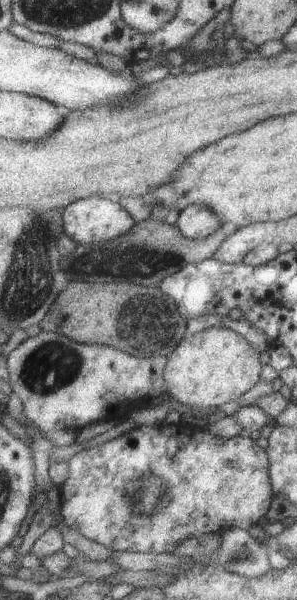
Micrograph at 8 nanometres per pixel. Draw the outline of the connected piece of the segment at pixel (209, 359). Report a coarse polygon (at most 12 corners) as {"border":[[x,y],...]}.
{"border":[[215,326],[167,357],[167,393],[212,411],[259,380],[255,348]]}

